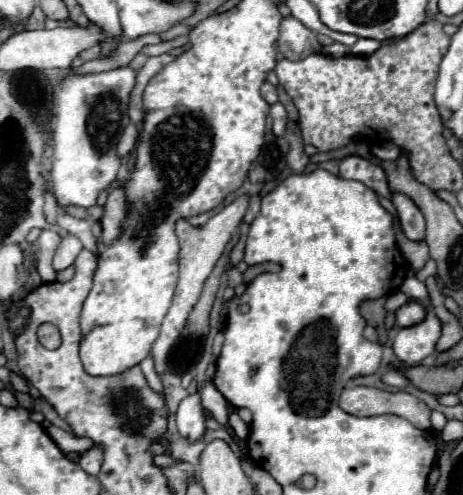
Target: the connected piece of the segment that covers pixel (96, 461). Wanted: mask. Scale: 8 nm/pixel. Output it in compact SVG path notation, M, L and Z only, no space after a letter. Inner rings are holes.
M90 448L88 452L84 452L78 460L78 464L82 466L82 470L86 470L88 474L96 476L100 472L102 466L102 450L100 448Z

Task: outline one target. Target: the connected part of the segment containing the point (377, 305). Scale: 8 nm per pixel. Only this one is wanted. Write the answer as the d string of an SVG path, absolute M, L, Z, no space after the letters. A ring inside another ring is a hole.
M378 298L378 300L368 300L360 306L360 312L364 316L364 320L374 326L374 328L380 328L384 326L384 316L386 316L386 308L384 308L384 302L386 298Z

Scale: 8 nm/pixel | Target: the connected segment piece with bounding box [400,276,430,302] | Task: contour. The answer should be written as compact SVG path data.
M412 276L412 278L406 278L404 280L404 284L400 286L400 290L406 294L406 296L410 296L410 298L416 298L416 300L430 300L430 296L428 296L428 292L426 292L426 286L424 286L424 282L420 282L416 276Z

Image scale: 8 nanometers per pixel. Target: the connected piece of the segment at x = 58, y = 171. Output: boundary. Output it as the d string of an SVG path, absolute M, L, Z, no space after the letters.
M128 66L124 68L116 68L116 70L108 70L108 72L98 72L98 74L68 74L60 80L58 88L56 88L56 124L54 124L54 162L52 162L52 186L54 186L54 196L58 200L60 206L82 206L82 208L90 208L96 204L98 196L102 190L106 190L114 180L116 180L116 174L118 174L118 168L120 168L120 158L116 156L116 144L118 144L118 138L122 134L122 130L130 124L130 118L128 118L128 100L130 100L130 92L136 84L136 72Z

